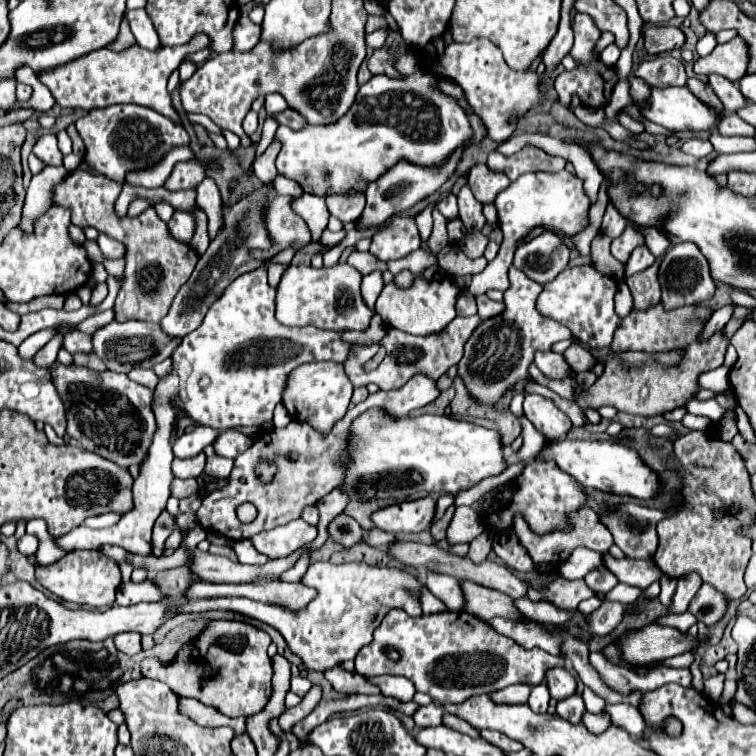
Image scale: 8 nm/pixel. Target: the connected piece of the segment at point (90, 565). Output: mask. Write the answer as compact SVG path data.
M70 551L64 559L52 565L36 567L36 581L64 601L92 607L110 607L114 603L116 589L120 585L120 569L100 551Z

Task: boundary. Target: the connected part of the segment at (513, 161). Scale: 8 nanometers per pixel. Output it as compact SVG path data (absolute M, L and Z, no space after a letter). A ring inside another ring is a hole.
M530 147L518 151L510 157L504 157L498 151L490 153L490 157L488 157L488 167L494 171L502 171L510 181L516 181L524 173L536 173L536 171L558 173L564 169L564 165L566 165L564 159L550 157L550 155L542 153L540 149L530 149Z

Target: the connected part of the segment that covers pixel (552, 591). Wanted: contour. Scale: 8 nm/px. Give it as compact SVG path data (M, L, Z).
M556 577L552 583L548 583L540 591L534 587L528 587L526 591L526 597L530 601L548 601L558 609L576 609L580 601L590 599L592 595L596 593L584 583L584 579L568 581L562 577Z

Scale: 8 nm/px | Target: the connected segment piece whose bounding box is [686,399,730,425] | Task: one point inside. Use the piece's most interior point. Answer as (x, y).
(711, 409)

